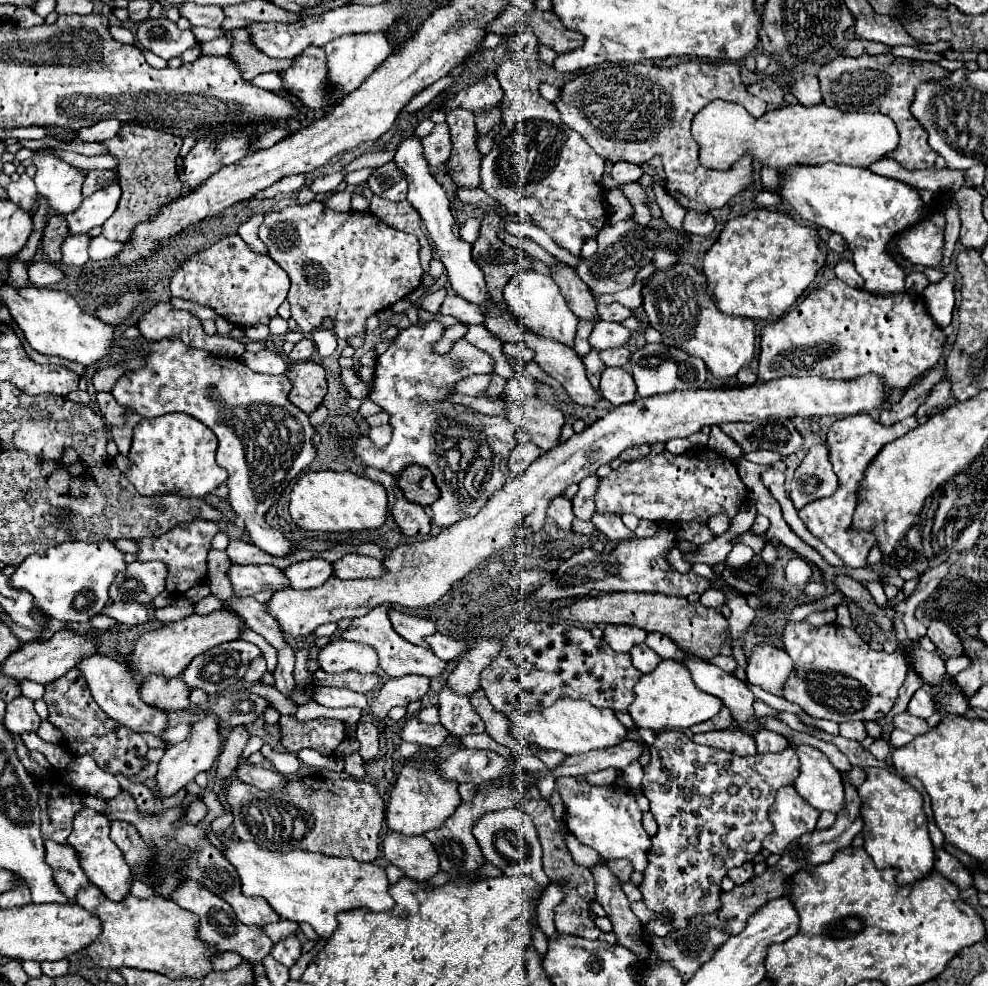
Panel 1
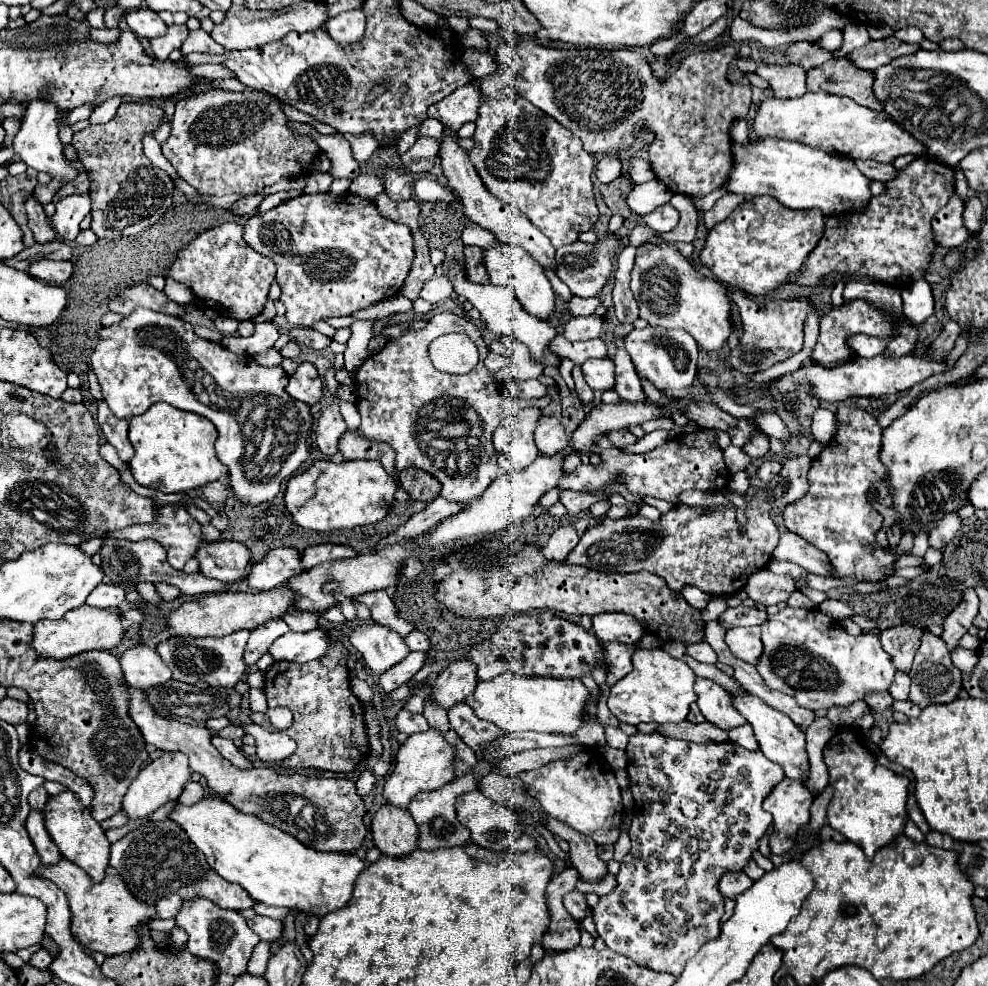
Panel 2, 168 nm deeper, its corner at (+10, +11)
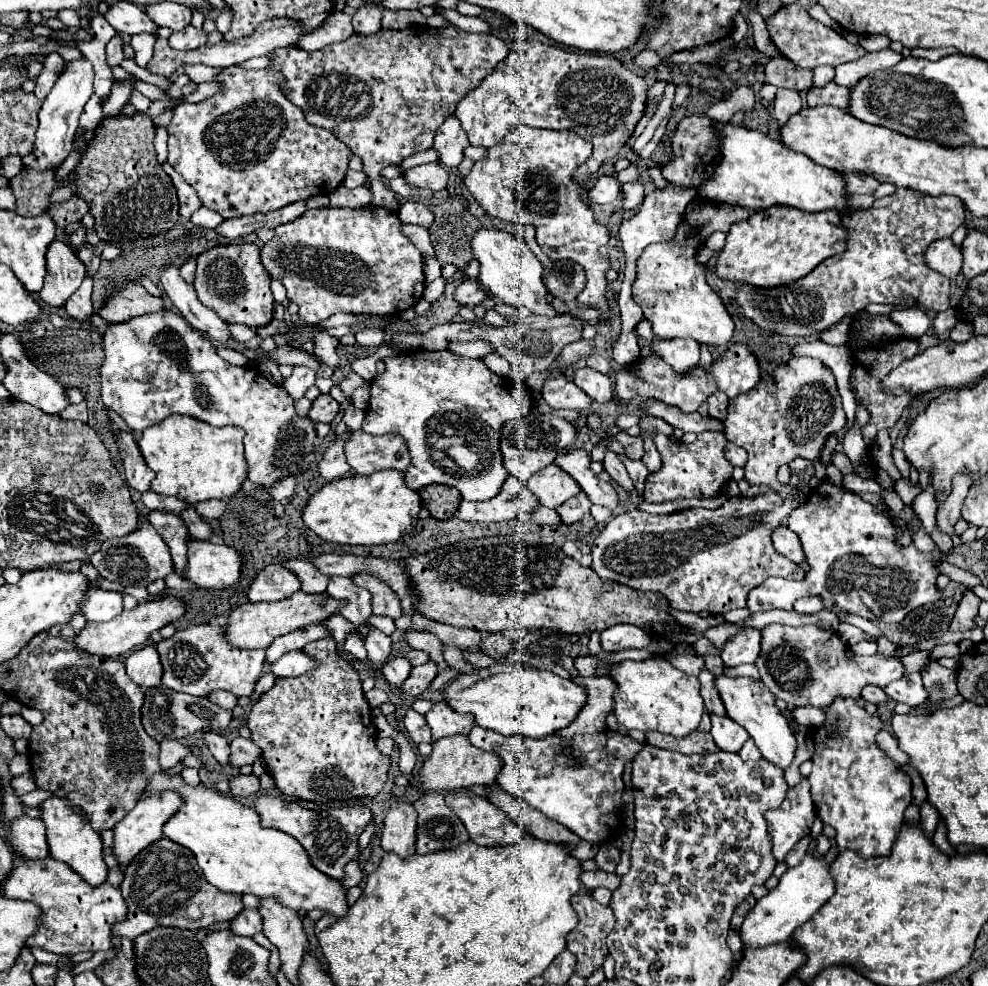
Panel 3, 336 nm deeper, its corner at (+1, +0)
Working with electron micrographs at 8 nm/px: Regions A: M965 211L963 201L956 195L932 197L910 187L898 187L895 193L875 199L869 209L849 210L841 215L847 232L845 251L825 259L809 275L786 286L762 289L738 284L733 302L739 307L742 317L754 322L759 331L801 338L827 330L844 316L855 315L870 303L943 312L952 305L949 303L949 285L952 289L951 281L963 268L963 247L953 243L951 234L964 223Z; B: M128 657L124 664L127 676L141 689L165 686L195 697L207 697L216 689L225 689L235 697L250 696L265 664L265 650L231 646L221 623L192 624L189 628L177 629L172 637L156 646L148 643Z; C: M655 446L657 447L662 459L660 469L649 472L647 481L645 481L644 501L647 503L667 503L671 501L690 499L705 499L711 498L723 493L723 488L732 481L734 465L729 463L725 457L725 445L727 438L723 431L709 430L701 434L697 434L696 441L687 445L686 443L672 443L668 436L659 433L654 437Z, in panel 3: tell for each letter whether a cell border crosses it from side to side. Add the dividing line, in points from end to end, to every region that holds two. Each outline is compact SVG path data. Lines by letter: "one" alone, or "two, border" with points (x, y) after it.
A: two, border (950, 236), (937, 238), (923, 254), (923, 261), (950, 281)
B: two, border (156, 646), (155, 648), (162, 667), (162, 685)
C: one

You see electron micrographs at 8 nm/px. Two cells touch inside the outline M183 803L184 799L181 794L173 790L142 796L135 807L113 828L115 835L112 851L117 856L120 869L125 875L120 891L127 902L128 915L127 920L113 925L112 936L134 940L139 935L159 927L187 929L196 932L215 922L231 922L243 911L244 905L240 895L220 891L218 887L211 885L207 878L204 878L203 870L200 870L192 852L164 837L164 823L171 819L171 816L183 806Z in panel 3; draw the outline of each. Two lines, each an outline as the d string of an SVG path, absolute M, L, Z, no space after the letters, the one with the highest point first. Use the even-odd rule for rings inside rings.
M164 790L159 794L153 794L148 796L142 796L135 807L115 825L113 828L114 843L113 843L113 854L117 856L120 862L120 869L124 871L125 866L129 864L132 859L138 855L151 843L162 839L164 836L163 826L167 823L168 819L183 806L184 799L177 791Z
M164 836L142 849L125 866L123 873L125 879L121 883L120 891L123 894L123 898L125 898L125 902L127 902L128 915L127 920L113 925L112 936L134 940L139 935L159 927L187 929L196 932L215 922L231 922L244 908L240 895L220 891L218 887L211 885L207 878L204 878L203 870L200 870L192 852Z

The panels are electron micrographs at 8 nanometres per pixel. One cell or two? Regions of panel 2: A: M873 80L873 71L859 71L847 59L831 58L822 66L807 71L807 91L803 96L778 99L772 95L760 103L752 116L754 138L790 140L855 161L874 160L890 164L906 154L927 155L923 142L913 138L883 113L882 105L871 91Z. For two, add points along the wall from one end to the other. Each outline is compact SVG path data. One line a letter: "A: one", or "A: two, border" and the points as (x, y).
A: two, border (807, 91), (825, 91), (827, 93), (843, 95), (859, 105), (866, 105), (882, 113)

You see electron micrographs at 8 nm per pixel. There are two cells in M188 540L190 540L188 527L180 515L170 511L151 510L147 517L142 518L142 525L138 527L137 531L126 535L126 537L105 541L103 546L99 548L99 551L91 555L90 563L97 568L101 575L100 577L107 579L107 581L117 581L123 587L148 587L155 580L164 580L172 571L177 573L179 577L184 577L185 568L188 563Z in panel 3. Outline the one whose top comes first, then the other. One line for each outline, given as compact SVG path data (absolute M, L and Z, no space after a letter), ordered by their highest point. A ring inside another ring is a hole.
M151 510L145 518L168 545L173 560L174 572L179 577L184 577L188 563L188 540L190 540L185 521L181 519L180 515L159 510Z
M142 518L142 525L137 531L119 537L108 539L103 546L90 557L90 563L97 568L100 577L121 583L123 587L148 587L155 580L165 579L174 571L173 560L168 550L168 545L163 541L162 537L157 534L157 530Z

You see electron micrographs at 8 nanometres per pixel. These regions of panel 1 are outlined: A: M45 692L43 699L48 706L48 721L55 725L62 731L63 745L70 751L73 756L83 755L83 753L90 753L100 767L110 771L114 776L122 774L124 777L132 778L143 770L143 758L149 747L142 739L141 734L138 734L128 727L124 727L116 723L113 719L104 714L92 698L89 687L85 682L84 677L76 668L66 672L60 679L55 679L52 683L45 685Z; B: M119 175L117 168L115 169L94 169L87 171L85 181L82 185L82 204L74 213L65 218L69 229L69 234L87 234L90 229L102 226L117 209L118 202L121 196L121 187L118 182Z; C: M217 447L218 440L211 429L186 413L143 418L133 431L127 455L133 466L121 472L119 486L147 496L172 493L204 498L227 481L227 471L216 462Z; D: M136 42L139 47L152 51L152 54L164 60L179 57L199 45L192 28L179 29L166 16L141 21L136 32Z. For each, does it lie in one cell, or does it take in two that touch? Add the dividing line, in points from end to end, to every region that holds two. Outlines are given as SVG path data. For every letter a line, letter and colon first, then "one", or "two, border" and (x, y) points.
A: one
B: two, border (117, 181), (110, 182), (85, 198)
C: one
D: one

